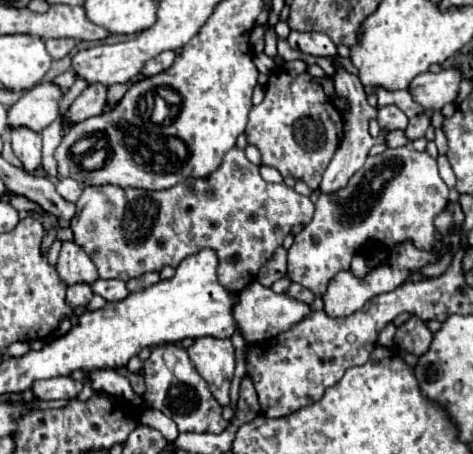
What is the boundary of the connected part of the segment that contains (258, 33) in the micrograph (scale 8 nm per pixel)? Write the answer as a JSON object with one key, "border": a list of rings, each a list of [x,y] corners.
{"border":[[[259,24],[253,28],[251,32],[251,48],[253,52],[263,52],[263,46],[265,46],[265,32],[267,32],[267,26],[265,24]]]}

